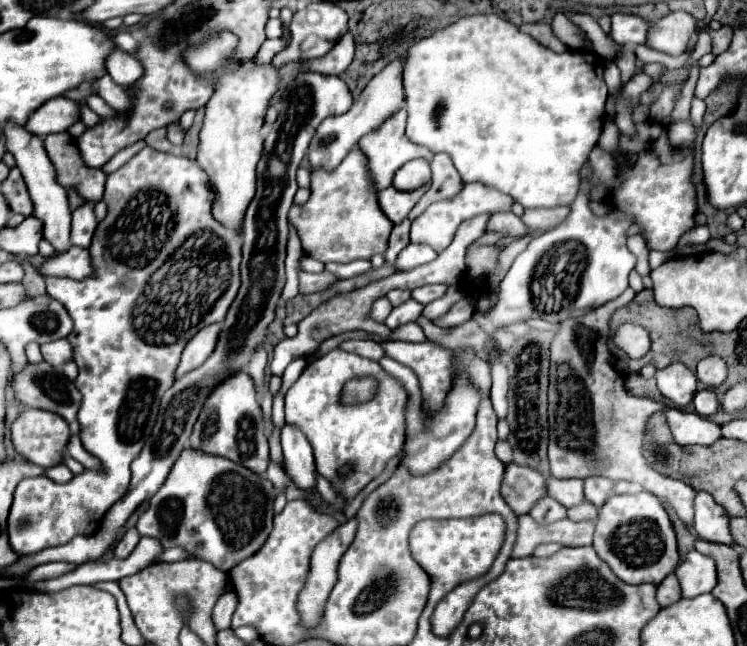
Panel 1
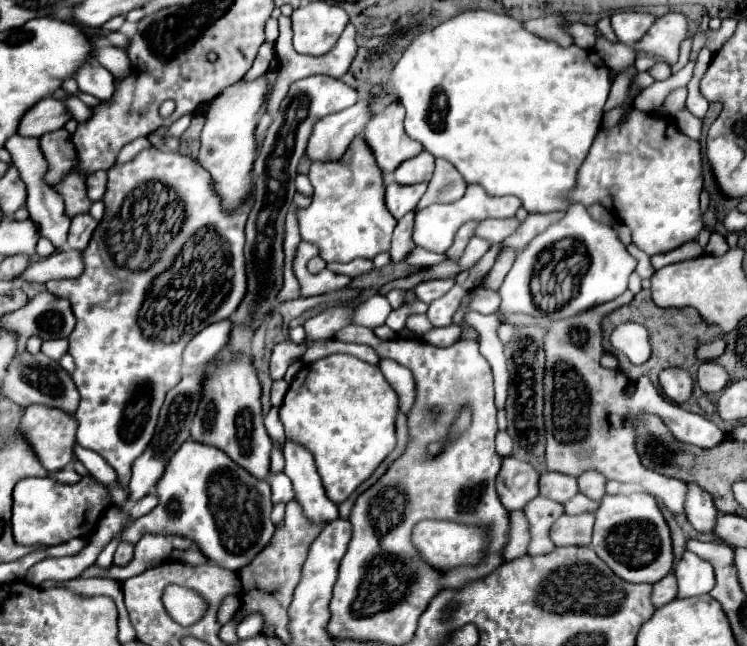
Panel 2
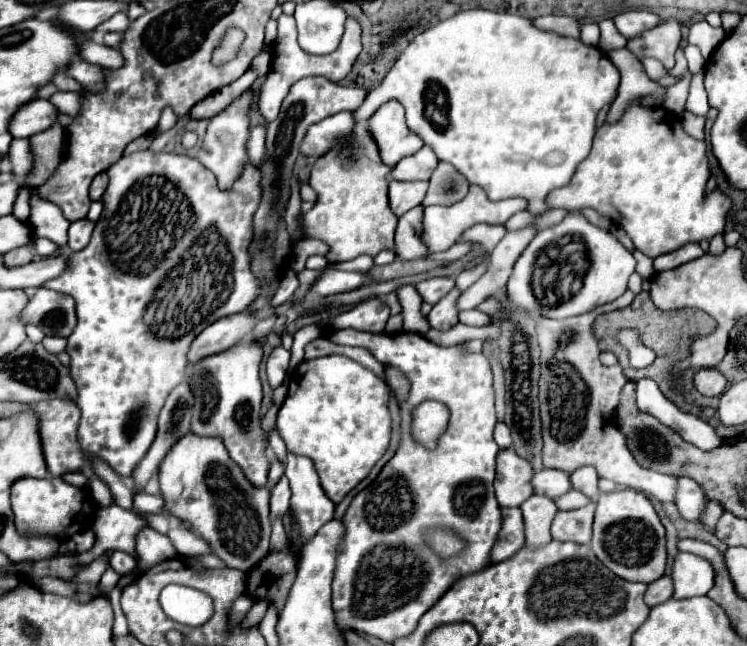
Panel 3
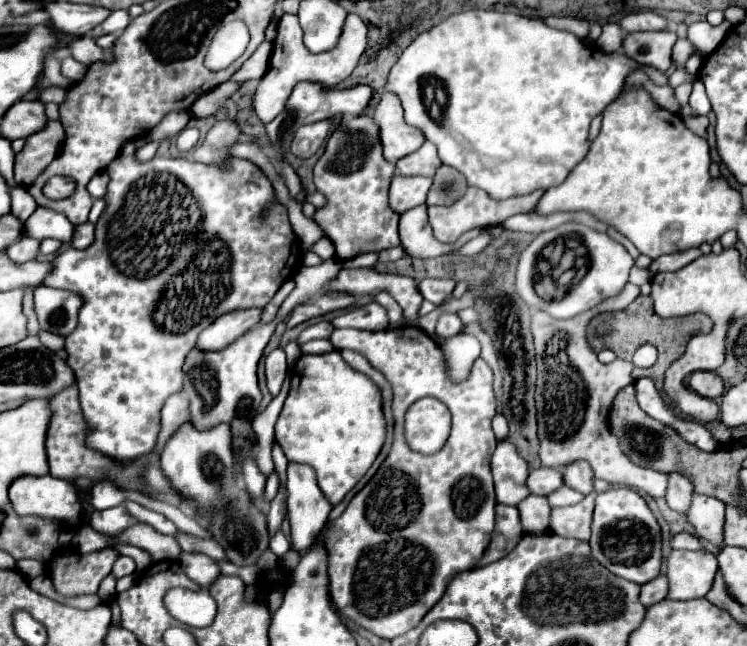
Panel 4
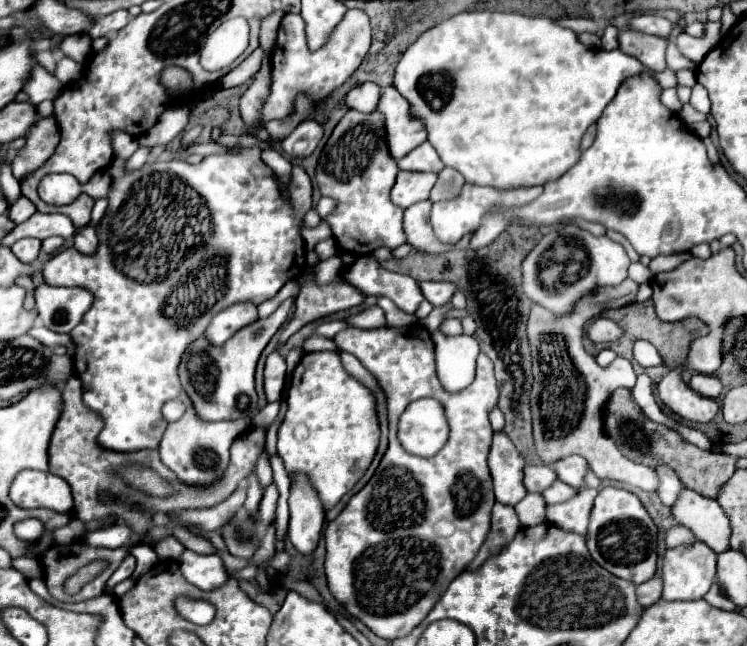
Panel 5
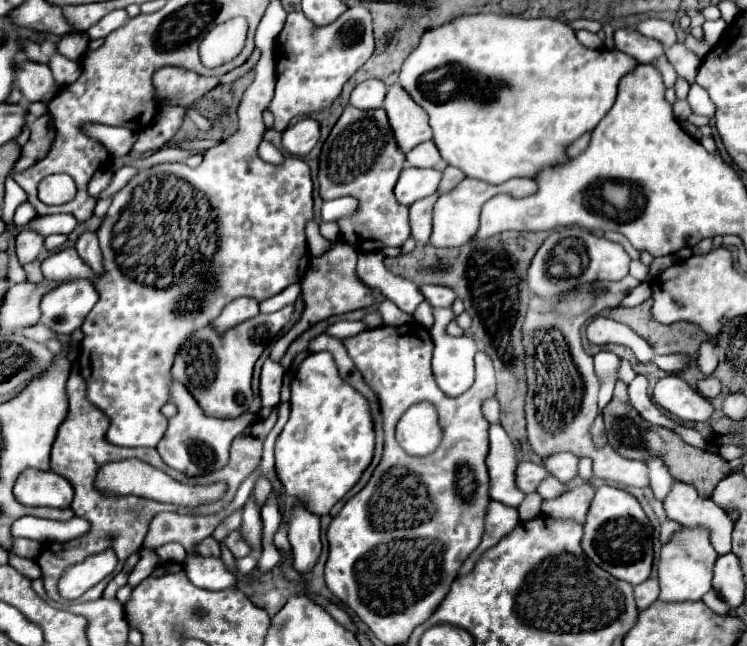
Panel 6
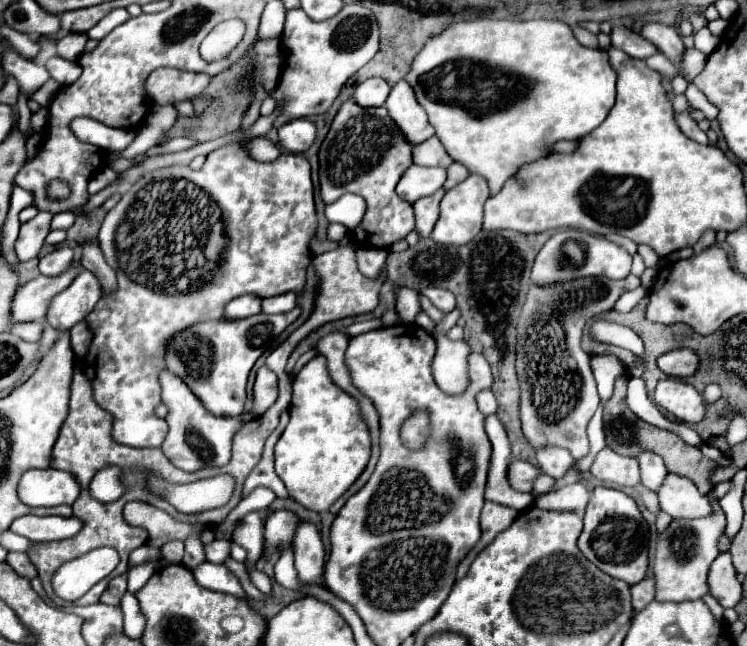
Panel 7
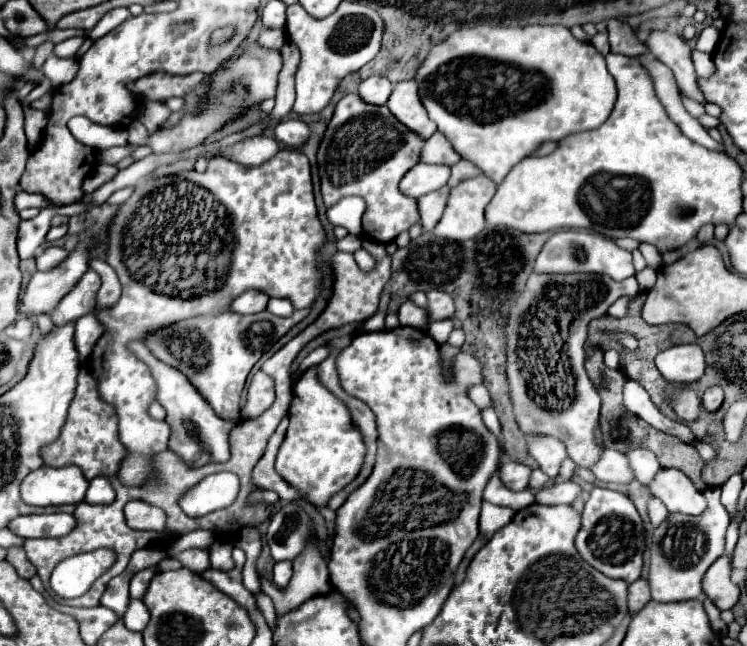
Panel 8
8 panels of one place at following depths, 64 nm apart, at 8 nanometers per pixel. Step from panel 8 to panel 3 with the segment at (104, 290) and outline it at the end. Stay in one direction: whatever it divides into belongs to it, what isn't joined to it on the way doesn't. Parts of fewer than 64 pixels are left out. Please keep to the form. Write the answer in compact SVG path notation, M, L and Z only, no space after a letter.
M88 218L74 220L72 226L70 226L70 230L68 230L68 248L72 252L78 252L78 250L86 248L88 242L90 242L92 230L94 230L94 222L90 222Z

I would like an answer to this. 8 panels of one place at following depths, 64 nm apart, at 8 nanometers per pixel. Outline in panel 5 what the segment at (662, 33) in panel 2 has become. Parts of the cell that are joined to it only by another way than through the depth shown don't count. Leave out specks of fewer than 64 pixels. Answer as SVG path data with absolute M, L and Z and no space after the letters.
M624 30L618 36L620 50L624 54L630 54L638 58L644 66L662 72L666 68L666 48L670 44L670 38L656 38L652 34L642 34L634 30Z

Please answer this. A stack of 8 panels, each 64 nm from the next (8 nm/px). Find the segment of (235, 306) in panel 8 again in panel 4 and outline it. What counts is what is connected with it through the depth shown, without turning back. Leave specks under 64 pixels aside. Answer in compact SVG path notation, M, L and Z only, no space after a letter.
M248 308L248 310L234 310L230 314L222 314L216 318L202 334L198 336L196 348L202 352L216 352L252 330L260 322L262 308Z

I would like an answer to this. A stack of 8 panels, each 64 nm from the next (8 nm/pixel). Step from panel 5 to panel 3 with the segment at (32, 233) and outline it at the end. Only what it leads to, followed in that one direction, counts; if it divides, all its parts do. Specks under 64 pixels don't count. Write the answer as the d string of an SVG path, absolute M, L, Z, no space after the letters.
M30 188L30 218L28 224L36 238L48 238L58 246L66 246L70 222L64 218L62 210L50 202L42 200L36 188Z

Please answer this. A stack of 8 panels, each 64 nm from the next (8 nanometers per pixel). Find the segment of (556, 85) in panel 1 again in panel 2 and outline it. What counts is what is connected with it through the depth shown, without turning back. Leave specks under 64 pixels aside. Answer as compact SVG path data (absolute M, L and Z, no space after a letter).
M468 10L468 12L462 12L462 14L446 20L444 24L436 26L434 30L428 30L428 32L416 36L416 40L406 48L406 52L402 54L402 58L390 72L390 76L386 80L386 88L384 88L384 92L386 92L384 100L386 100L386 104L400 100L400 104L404 104L404 108L406 108L408 136L412 140L418 140L436 158L446 158L448 162L452 162L468 184L480 184L492 196L512 194L512 196L520 198L522 206L532 214L554 212L554 210L566 210L570 206L568 192L576 186L576 174L578 174L584 158L588 156L588 150L600 130L604 104L606 104L606 98L610 92L608 74L610 74L610 68L604 64L604 60L594 50L584 50L578 46L560 48L554 42L548 42L548 40L542 40L542 38L530 34L528 30L524 30L522 22L518 22L506 14L496 14L496 12L486 12L486 10Z

